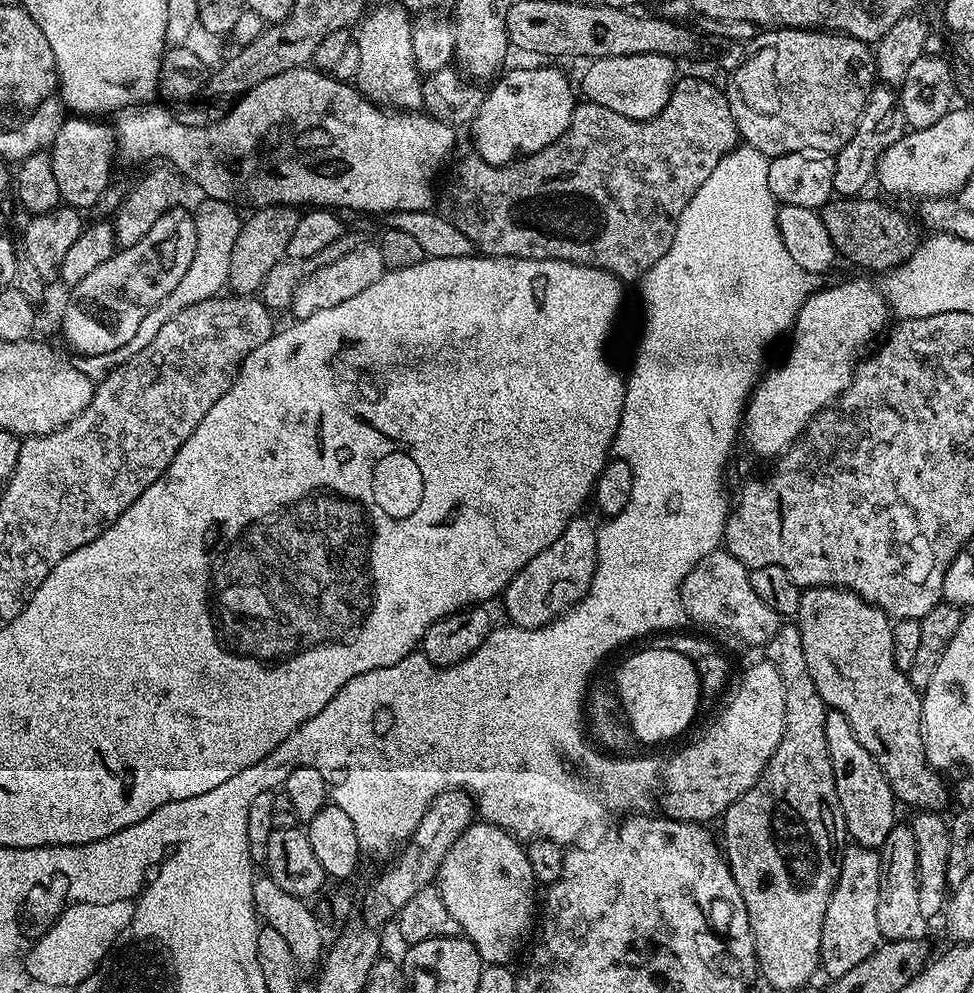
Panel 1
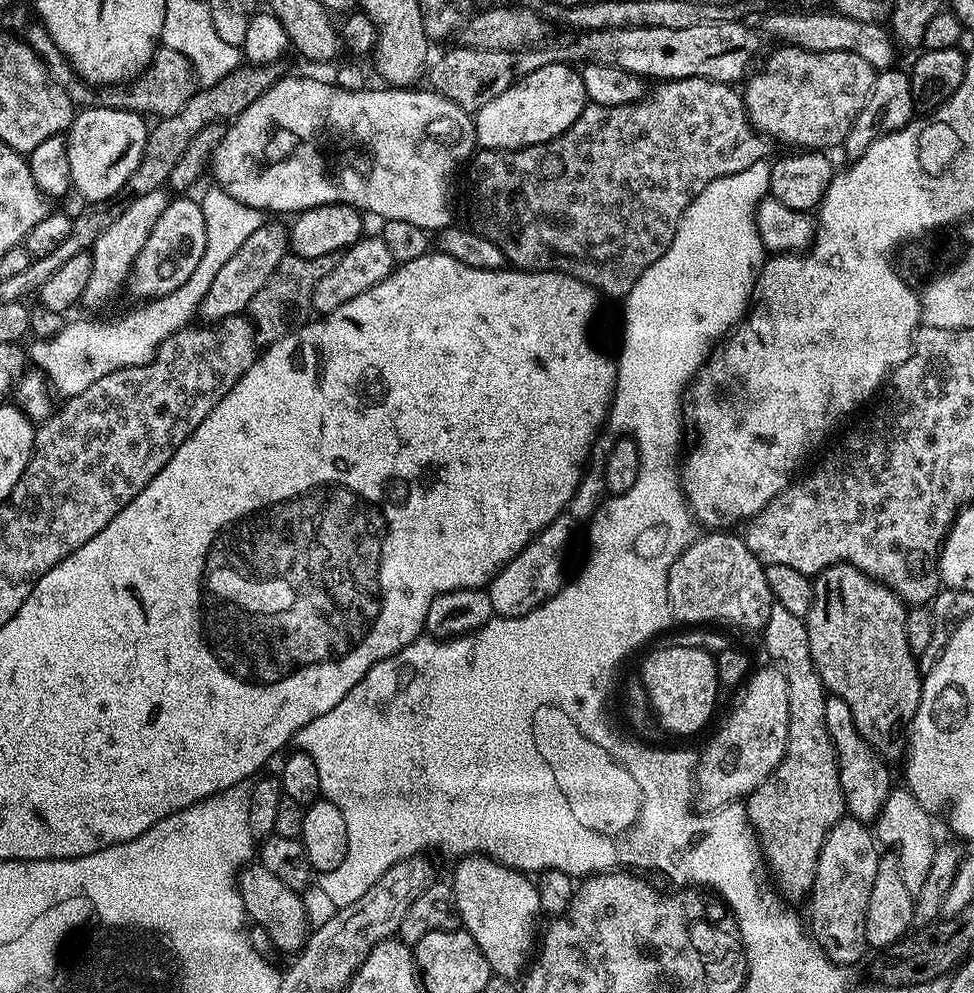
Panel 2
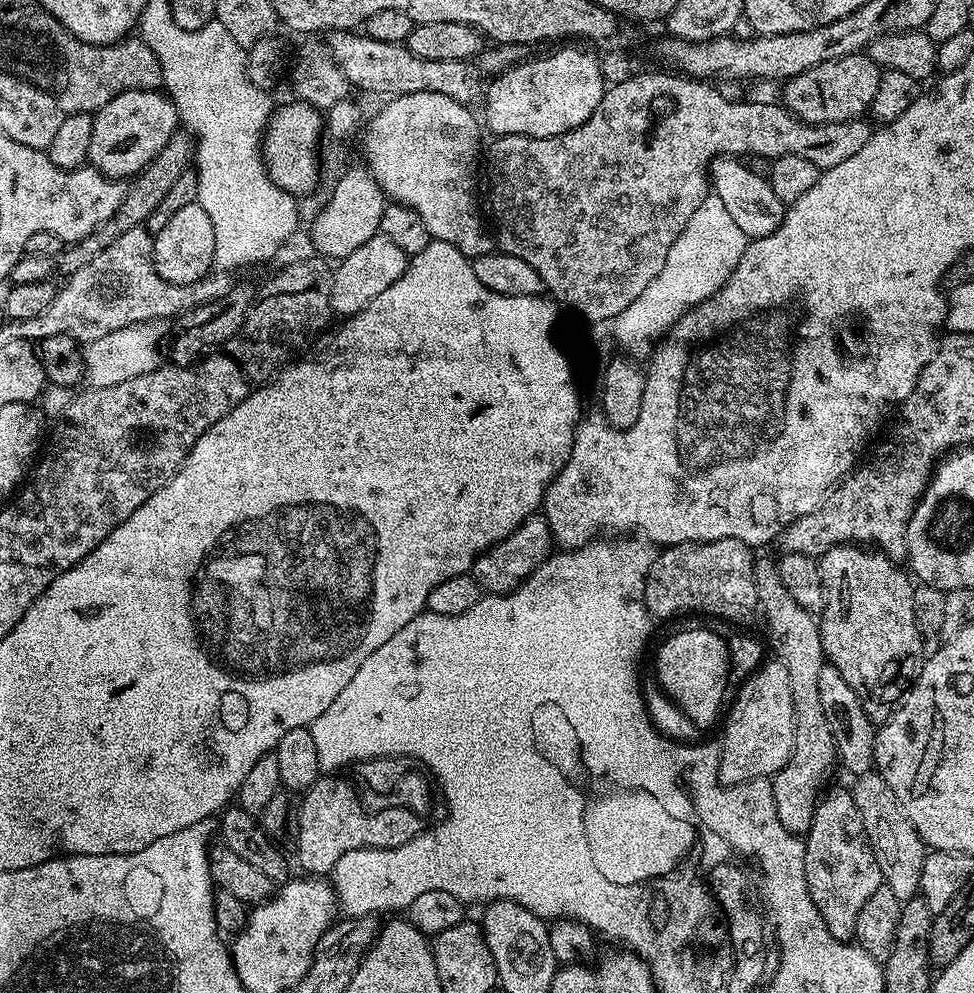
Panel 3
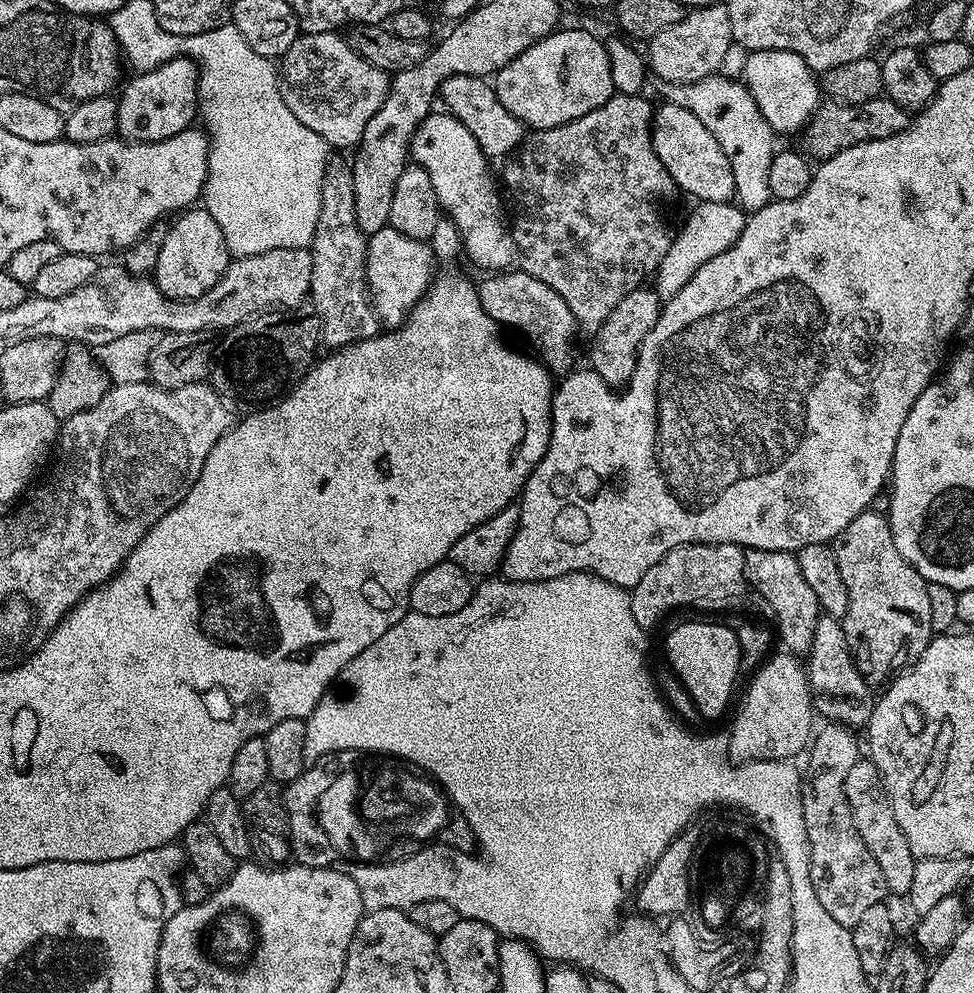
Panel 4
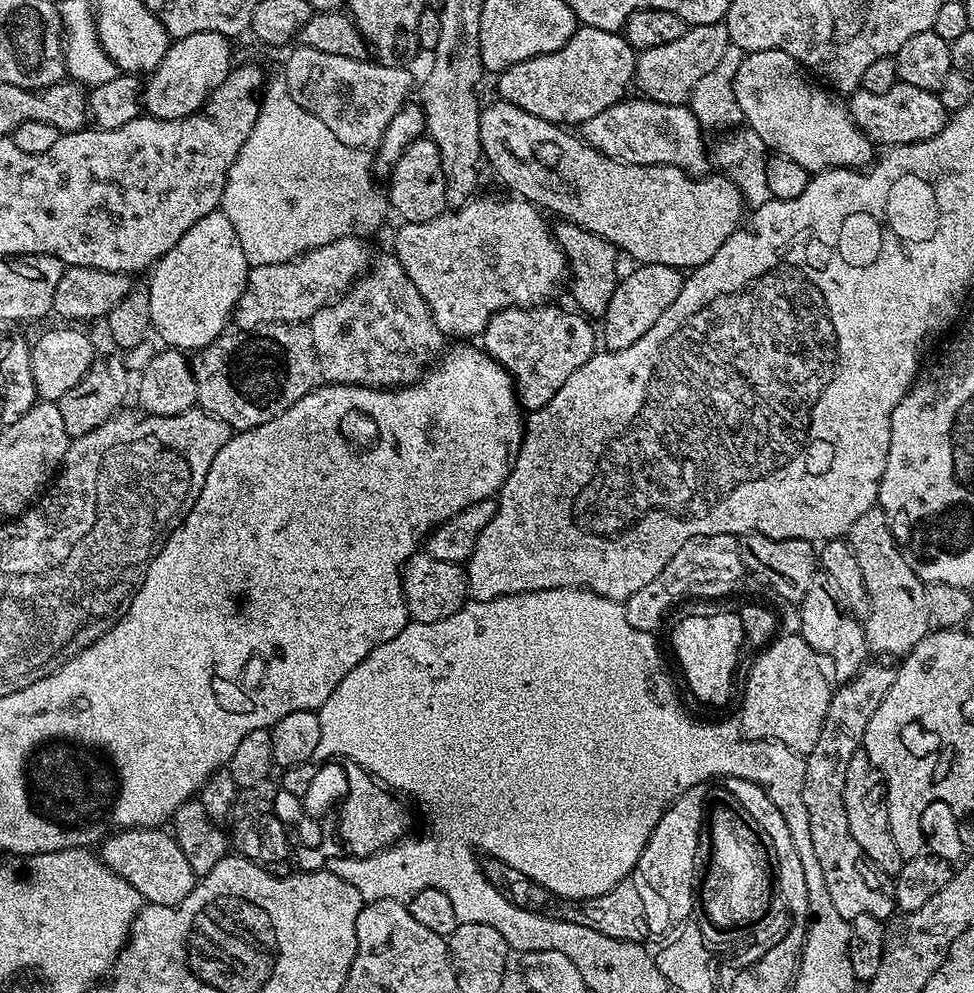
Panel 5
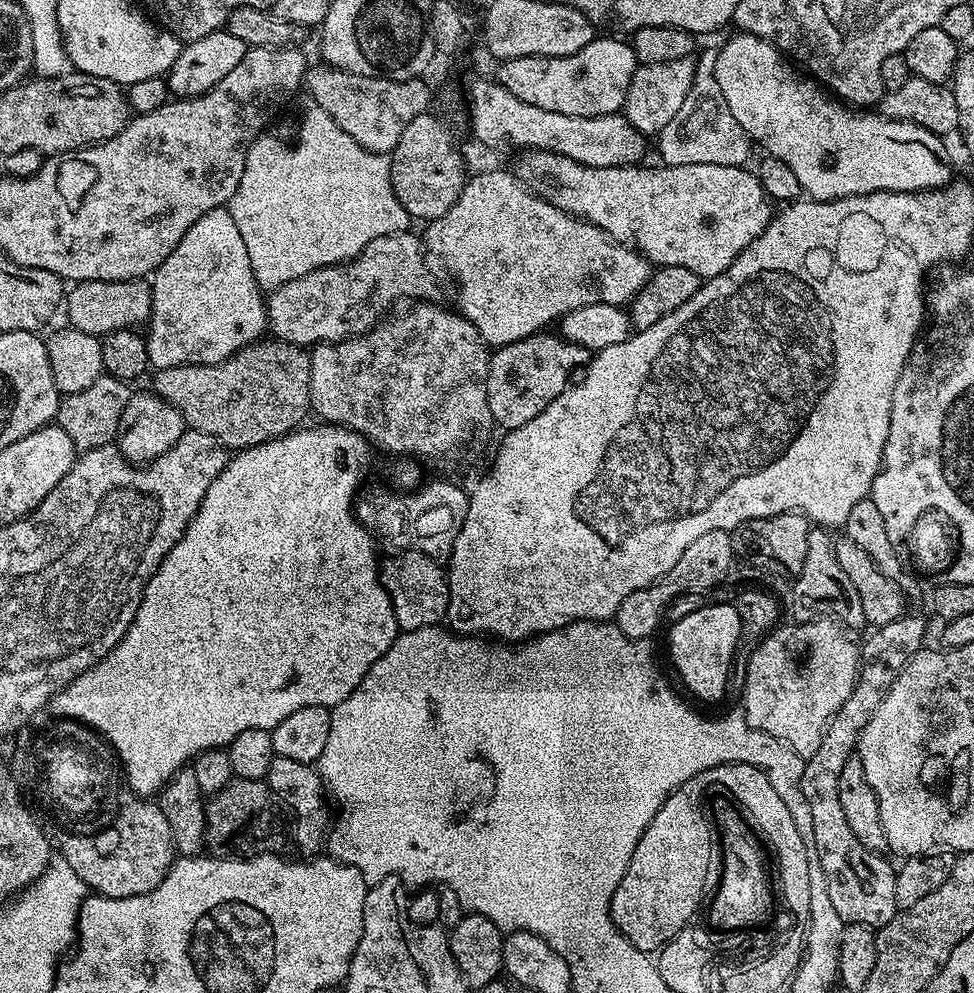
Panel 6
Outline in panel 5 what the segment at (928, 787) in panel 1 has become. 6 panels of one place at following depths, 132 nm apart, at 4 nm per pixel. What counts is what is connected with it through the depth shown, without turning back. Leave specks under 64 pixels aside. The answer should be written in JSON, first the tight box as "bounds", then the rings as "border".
{"bounds":[846,506,933,658],"border":[[[878,506],[866,510],[862,518],[854,518],[854,526],[850,526],[846,539],[852,548],[854,558],[858,558],[858,566],[862,570],[862,582],[870,598],[870,606],[865,615],[868,617],[863,617],[862,620],[869,653],[876,655],[877,652],[880,655],[877,657],[880,658],[892,658],[888,656],[903,658],[914,650],[914,646],[918,646],[918,642],[922,642],[922,638],[927,636],[933,627],[925,581],[920,580],[918,574],[914,574],[914,570],[910,570],[906,558],[900,553],[900,547],[896,545],[896,539],[892,537],[888,516]]]}

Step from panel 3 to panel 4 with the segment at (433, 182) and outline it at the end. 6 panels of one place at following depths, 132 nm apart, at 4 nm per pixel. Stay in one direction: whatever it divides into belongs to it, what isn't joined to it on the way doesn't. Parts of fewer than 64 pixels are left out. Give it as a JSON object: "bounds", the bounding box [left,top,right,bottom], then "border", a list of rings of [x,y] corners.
{"bounds":[410,110,518,270],"border":[[[436,110],[421,122],[420,128],[414,134],[414,138],[412,139],[412,147],[410,149],[410,156],[411,159],[415,161],[415,163],[418,163],[424,167],[426,174],[430,174],[430,182],[434,182],[434,194],[438,194],[438,202],[440,203],[441,209],[443,209],[445,213],[450,214],[450,218],[454,222],[454,226],[456,229],[458,229],[458,231],[460,231],[460,243],[462,245],[463,251],[465,253],[469,252],[474,263],[478,264],[482,268],[488,268],[484,270],[511,269],[513,265],[515,265],[512,263],[517,263],[518,260],[516,243],[514,242],[514,238],[512,237],[512,233],[510,231],[510,220],[506,215],[505,201],[504,204],[502,201],[500,201],[501,189],[498,187],[498,184],[498,189],[496,189],[496,184],[494,181],[492,181],[491,174],[488,173],[488,164],[490,164],[490,160],[489,157],[485,156],[484,151],[482,150],[482,146],[478,146],[478,138],[474,138],[474,134],[470,134],[470,130],[466,130],[466,126],[462,123],[462,121],[460,121],[457,116],[452,115],[451,112],[447,110]]]}

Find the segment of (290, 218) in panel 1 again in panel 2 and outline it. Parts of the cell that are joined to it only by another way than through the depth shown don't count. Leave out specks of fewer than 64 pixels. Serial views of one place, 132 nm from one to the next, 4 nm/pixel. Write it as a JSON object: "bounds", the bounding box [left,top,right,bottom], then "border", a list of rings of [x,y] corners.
{"bounds":[199,222,290,322],"border":[[[266,222],[254,234],[250,234],[250,238],[246,238],[246,242],[238,248],[238,254],[234,254],[234,258],[230,258],[230,262],[226,262],[222,270],[218,270],[210,290],[206,290],[206,298],[202,298],[200,303],[199,319],[204,322],[215,322],[241,315],[254,298],[254,294],[258,294],[258,290],[266,286],[266,278],[274,274],[278,262],[282,262],[282,258],[289,255],[289,252],[290,236],[285,225],[283,228],[280,224]]]}

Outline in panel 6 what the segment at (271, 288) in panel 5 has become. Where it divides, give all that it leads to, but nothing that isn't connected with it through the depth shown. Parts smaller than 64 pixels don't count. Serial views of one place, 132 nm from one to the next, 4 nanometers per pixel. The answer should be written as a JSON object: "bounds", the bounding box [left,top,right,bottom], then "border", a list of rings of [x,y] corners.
{"bounds":[266,230,441,346],"border":[[[409,230],[398,234],[386,234],[382,238],[374,238],[370,246],[366,246],[351,262],[331,264],[325,268],[312,270],[302,278],[294,278],[266,296],[268,309],[267,331],[275,339],[285,340],[301,346],[317,344],[335,344],[337,340],[349,340],[352,336],[360,336],[369,332],[377,323],[393,311],[399,300],[408,302],[436,302],[441,298],[440,284],[428,265],[424,241],[415,231]]]}

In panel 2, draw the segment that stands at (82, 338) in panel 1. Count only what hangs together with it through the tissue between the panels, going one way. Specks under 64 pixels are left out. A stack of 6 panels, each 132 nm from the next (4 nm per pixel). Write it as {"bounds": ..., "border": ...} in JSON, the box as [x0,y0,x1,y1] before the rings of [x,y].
{"bounds":[130,199,206,298],"border":[[[169,199],[166,210],[162,210],[162,218],[158,218],[150,238],[146,238],[146,246],[142,246],[142,254],[132,267],[130,288],[140,298],[155,298],[170,294],[170,290],[178,290],[190,274],[194,274],[194,266],[202,259],[202,250],[206,250],[206,222],[202,218],[202,210],[195,199]]]}

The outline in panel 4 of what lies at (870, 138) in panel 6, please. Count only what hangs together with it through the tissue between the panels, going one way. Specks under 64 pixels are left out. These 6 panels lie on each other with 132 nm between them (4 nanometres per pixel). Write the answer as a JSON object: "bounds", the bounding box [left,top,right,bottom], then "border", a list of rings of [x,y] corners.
{"bounds":[742,52,813,134],"border":[[[754,52],[744,64],[742,81],[759,104],[762,116],[776,134],[797,133],[813,111],[812,80],[804,60],[793,52]]]}

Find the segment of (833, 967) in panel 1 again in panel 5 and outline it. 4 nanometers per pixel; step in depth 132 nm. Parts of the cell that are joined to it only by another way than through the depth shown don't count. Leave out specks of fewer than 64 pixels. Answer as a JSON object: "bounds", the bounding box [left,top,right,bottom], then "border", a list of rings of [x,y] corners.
{"bounds":[802,662,897,922],"border":[[[888,662],[876,663],[880,664],[865,664],[853,680],[841,683],[840,688],[833,691],[822,722],[822,734],[818,734],[818,742],[814,750],[806,753],[804,762],[806,778],[802,786],[802,802],[806,802],[806,814],[810,814],[810,842],[814,842],[814,855],[822,865],[830,899],[838,914],[849,922],[858,918],[858,914],[870,914],[887,921],[897,911],[893,877],[887,876],[874,866],[874,862],[870,862],[870,858],[866,858],[854,834],[850,834],[850,822],[846,822],[846,806],[842,802],[846,766],[850,766],[850,758],[861,751],[866,726],[870,726],[870,718],[874,718],[874,710],[878,710],[882,698],[890,694],[890,686],[894,686],[896,668]]]}

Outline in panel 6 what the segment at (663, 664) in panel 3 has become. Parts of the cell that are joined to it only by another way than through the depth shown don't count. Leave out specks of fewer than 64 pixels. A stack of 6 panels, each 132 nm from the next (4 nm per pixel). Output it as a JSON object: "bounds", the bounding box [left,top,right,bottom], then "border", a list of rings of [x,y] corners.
{"bounds":[668,603,739,700],"border":[[[735,603],[704,604],[688,612],[668,632],[668,656],[680,675],[680,680],[700,700],[720,700],[728,688],[728,675],[733,675],[735,647],[739,638],[739,614]]]}

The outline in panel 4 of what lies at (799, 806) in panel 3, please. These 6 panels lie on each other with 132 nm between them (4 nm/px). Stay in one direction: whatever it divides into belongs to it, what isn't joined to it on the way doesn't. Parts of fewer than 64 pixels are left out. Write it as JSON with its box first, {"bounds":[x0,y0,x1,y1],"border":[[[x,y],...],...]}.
{"bounds":[744,549,822,654],"border":[[[747,549],[744,554],[744,578],[751,591],[753,588],[768,603],[768,608],[776,619],[778,640],[784,643],[781,645],[793,654],[807,654],[814,638],[814,626],[822,613],[818,598],[814,598],[814,590],[810,590],[806,578],[802,578],[802,570],[795,555],[778,550]]]}

